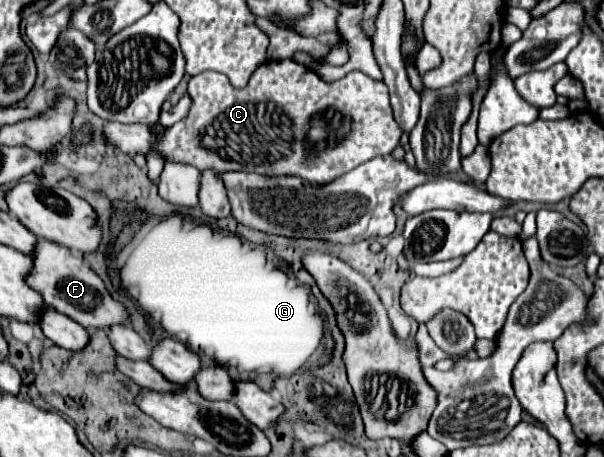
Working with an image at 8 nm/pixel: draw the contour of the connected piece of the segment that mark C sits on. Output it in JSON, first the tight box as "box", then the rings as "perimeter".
{"box":[157,59,403,185],"perimeter":[[[293,59],[265,61],[251,75],[245,89],[235,89],[229,79],[217,71],[199,73],[189,81],[189,97],[191,109],[187,117],[167,129],[157,149],[163,159],[189,163],[201,171],[213,167],[219,173],[253,171],[269,177],[297,175],[311,183],[325,185],[377,155],[389,155],[403,135],[393,119],[385,83],[373,81],[361,71],[351,71],[335,83],[325,83],[315,71]]]}

